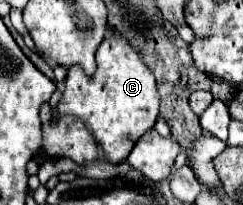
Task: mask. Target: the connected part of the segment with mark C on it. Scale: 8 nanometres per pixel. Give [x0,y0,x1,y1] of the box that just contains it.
[57,34,159,164]

